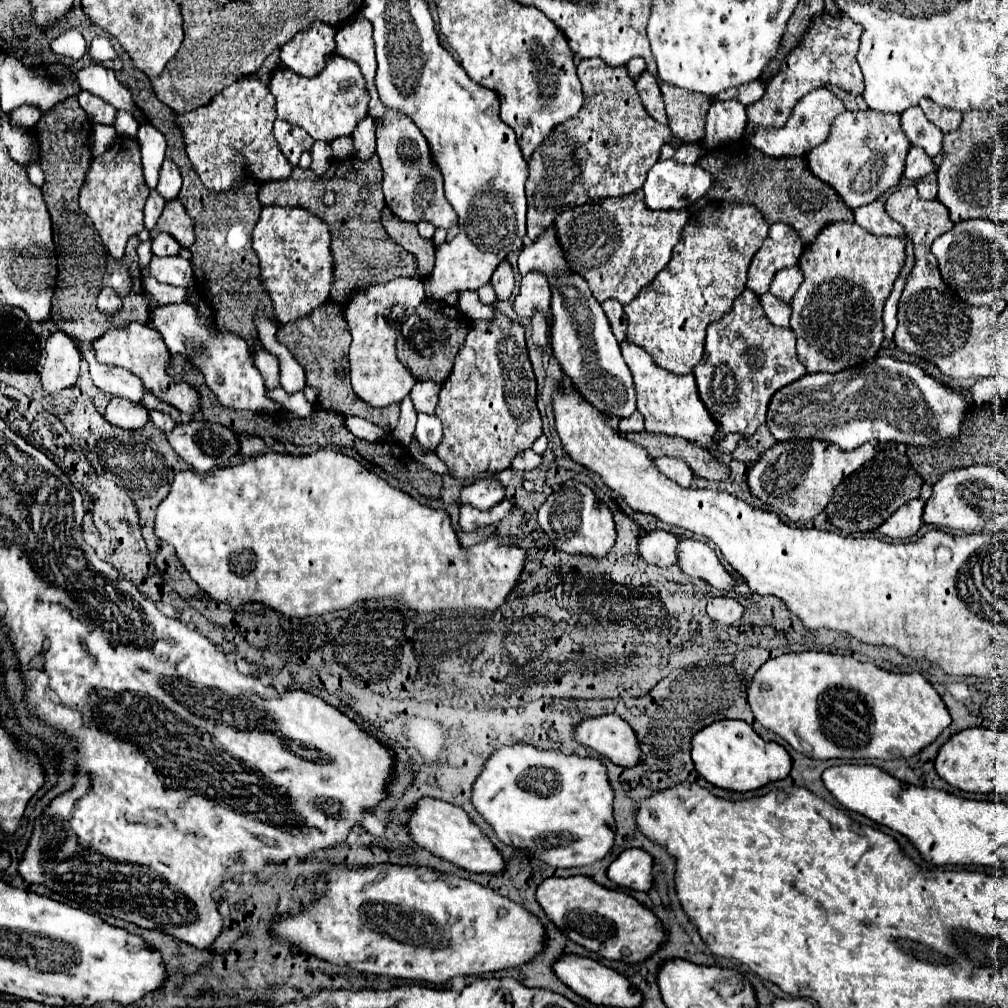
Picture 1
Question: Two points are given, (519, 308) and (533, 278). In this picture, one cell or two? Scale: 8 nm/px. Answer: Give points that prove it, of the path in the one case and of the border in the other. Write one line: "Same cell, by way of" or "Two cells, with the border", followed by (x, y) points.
Same cell, by way of (522, 303)

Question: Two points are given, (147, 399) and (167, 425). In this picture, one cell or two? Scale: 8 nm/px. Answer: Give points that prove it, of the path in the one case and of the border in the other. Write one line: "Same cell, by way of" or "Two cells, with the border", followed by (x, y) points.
Two cells, with the border (149, 411), (161, 410), (167, 412), (168, 414), (170, 414), (170, 416), (173, 416), (173, 419), (177, 423)

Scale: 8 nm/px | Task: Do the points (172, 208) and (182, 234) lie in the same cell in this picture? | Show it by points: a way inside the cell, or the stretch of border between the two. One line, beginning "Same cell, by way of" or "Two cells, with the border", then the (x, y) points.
Same cell, by way of (176, 222)

